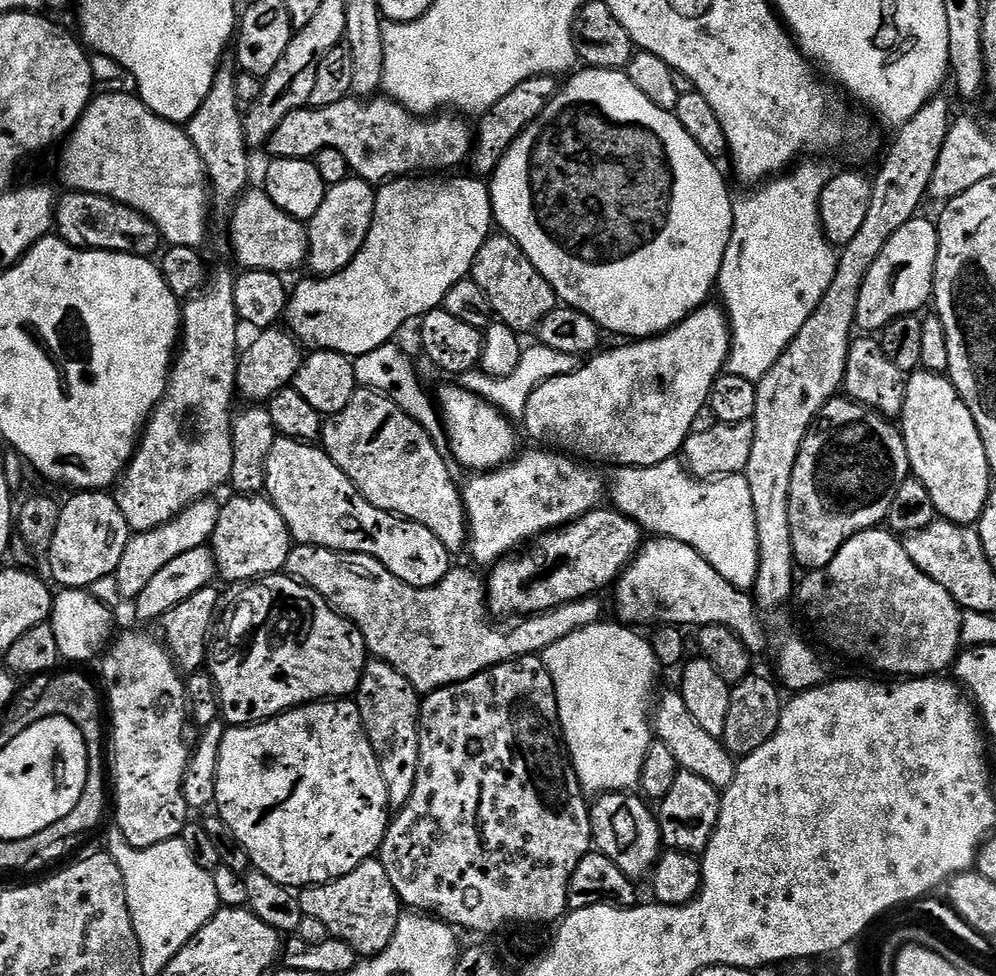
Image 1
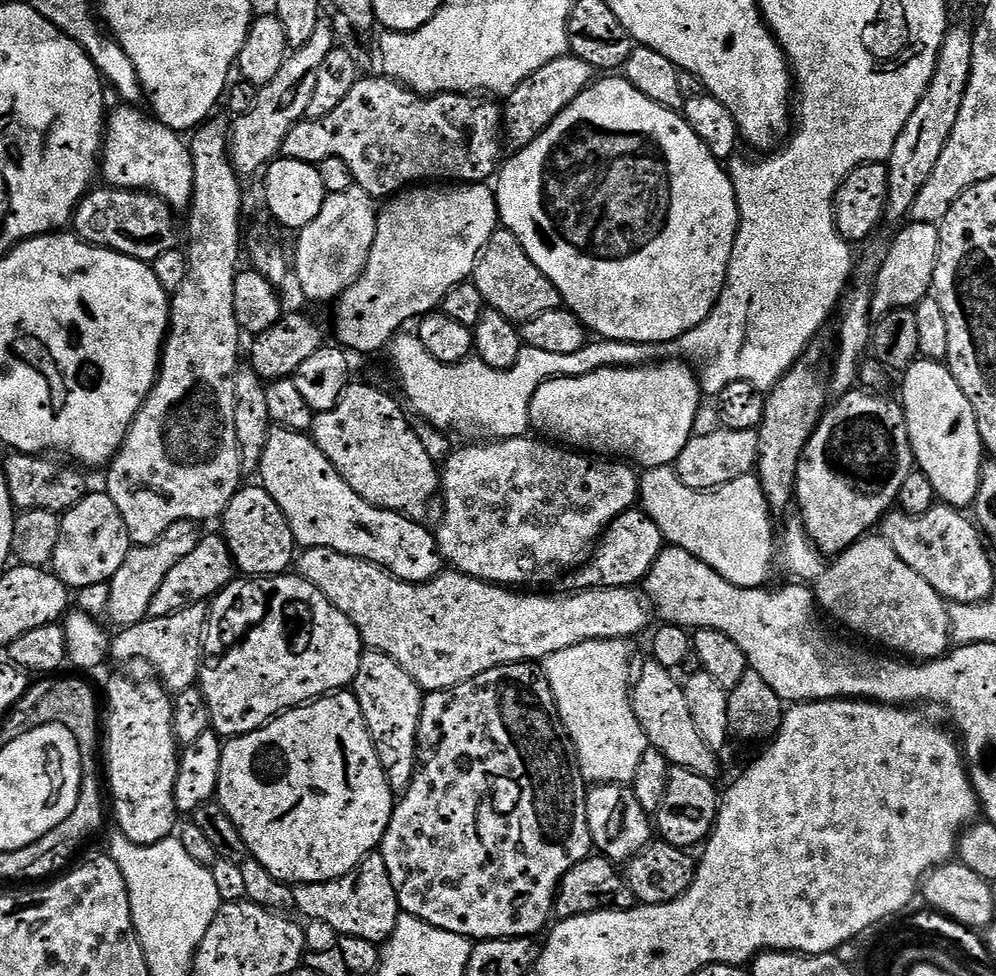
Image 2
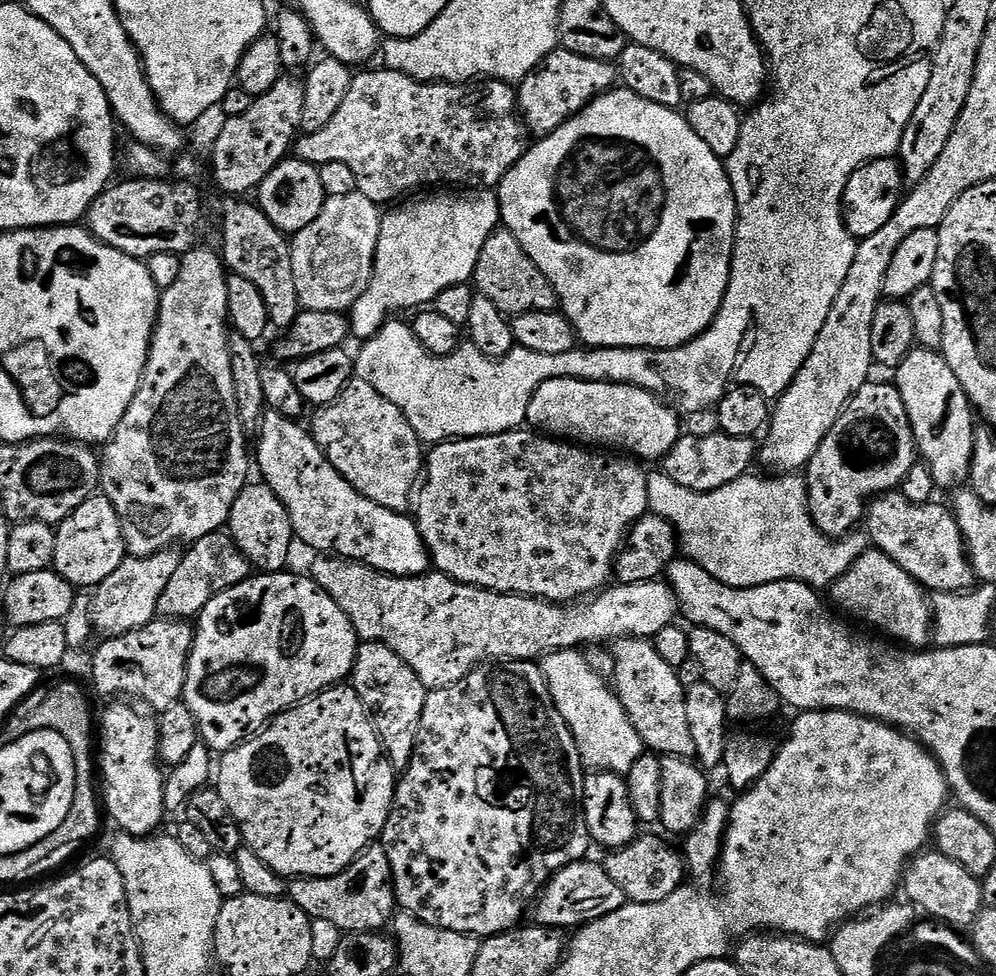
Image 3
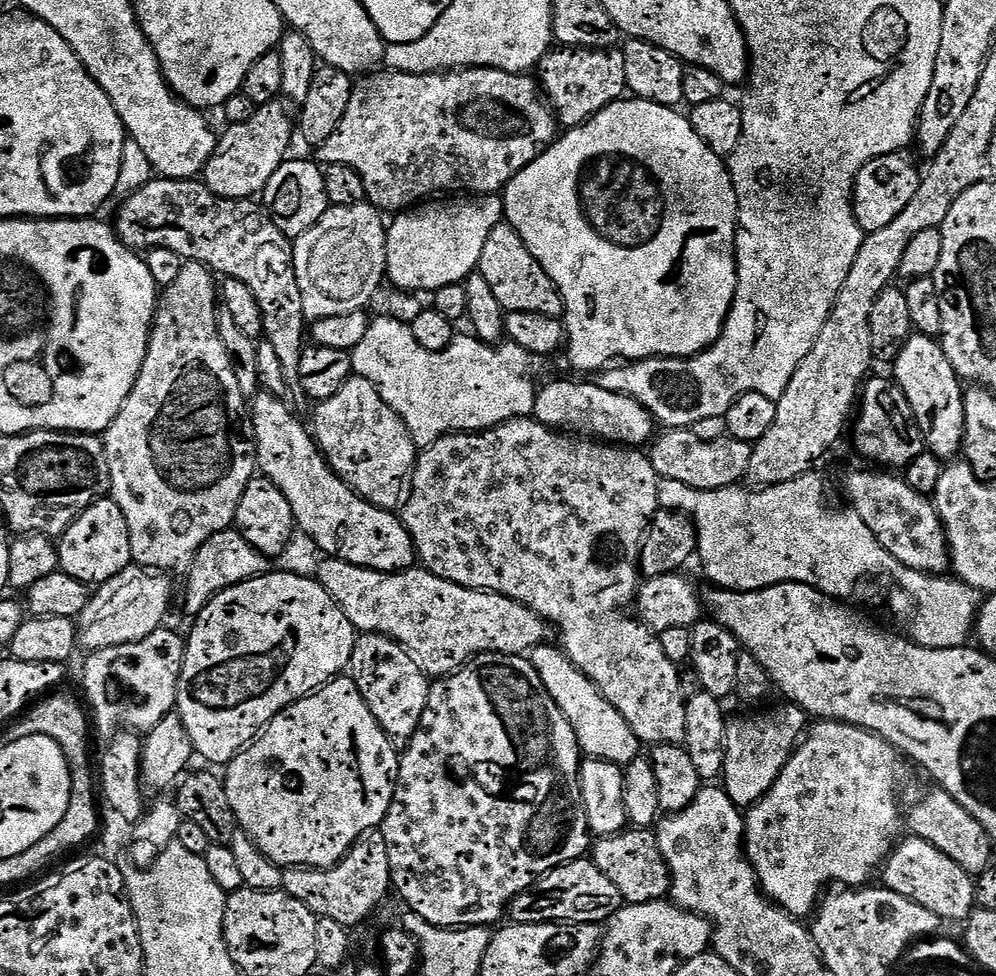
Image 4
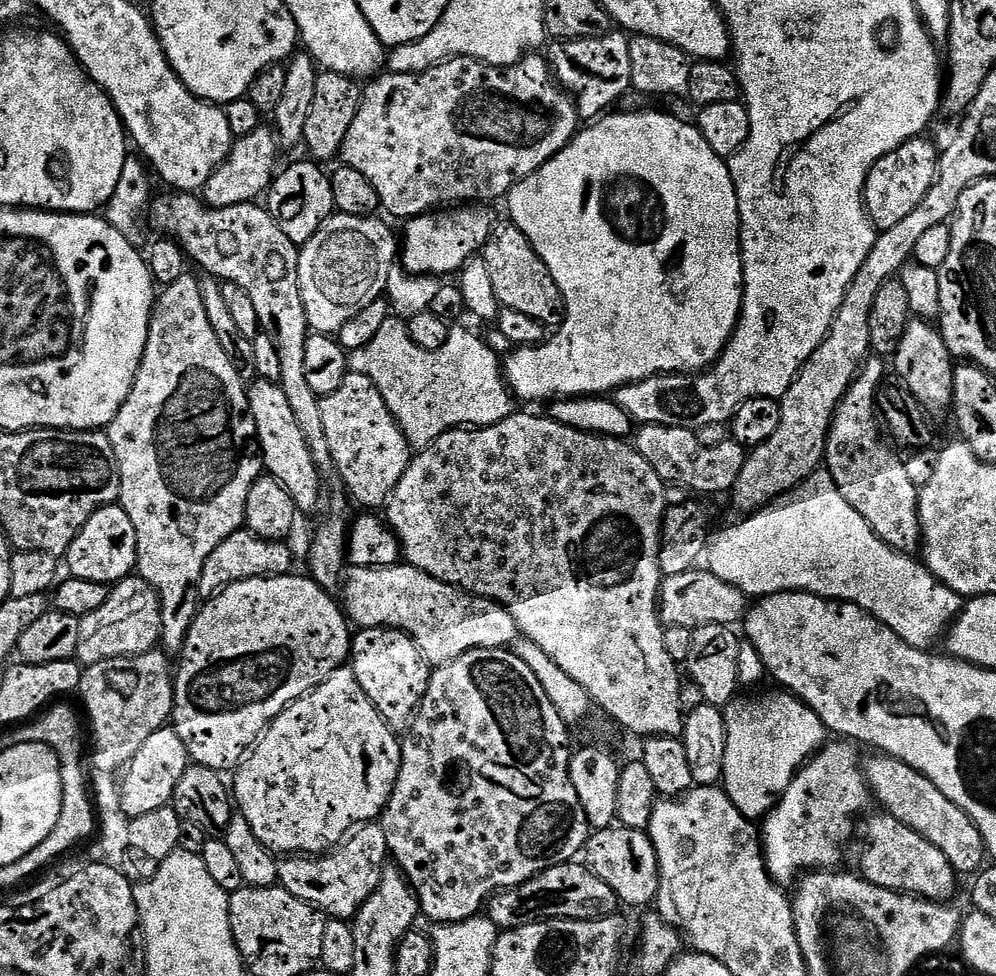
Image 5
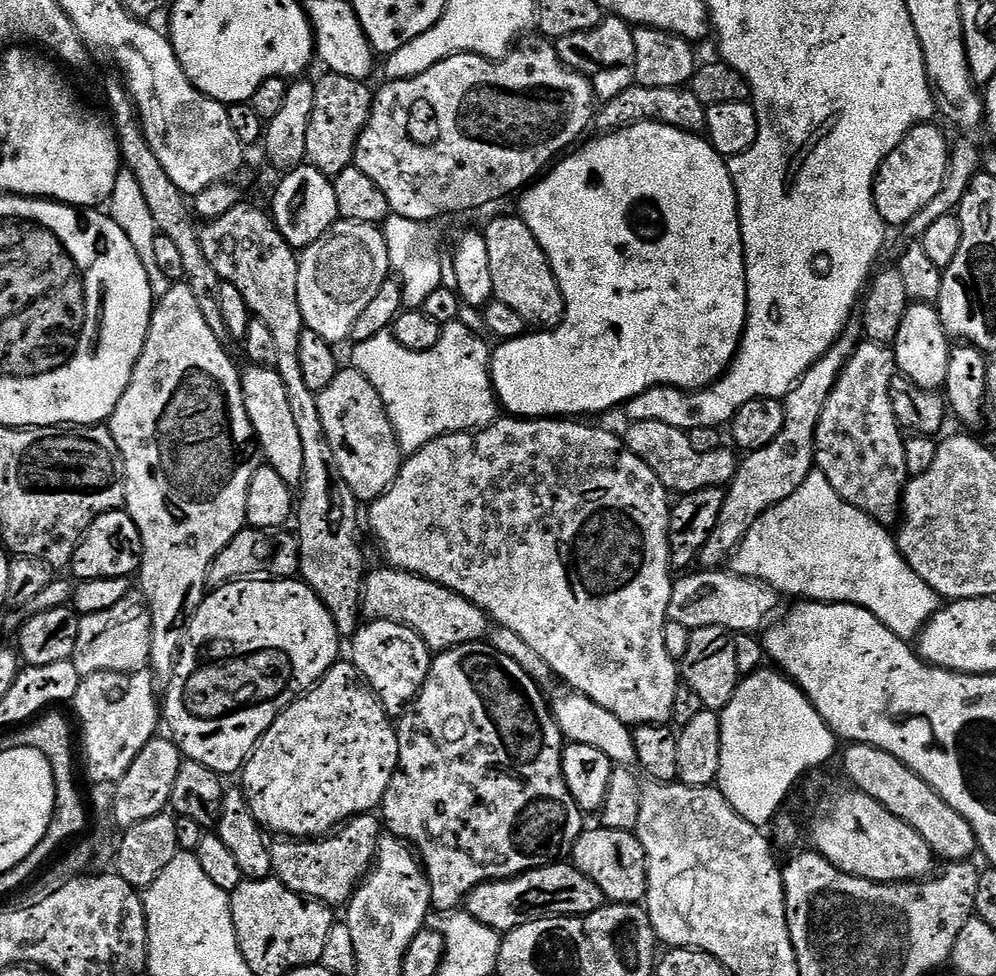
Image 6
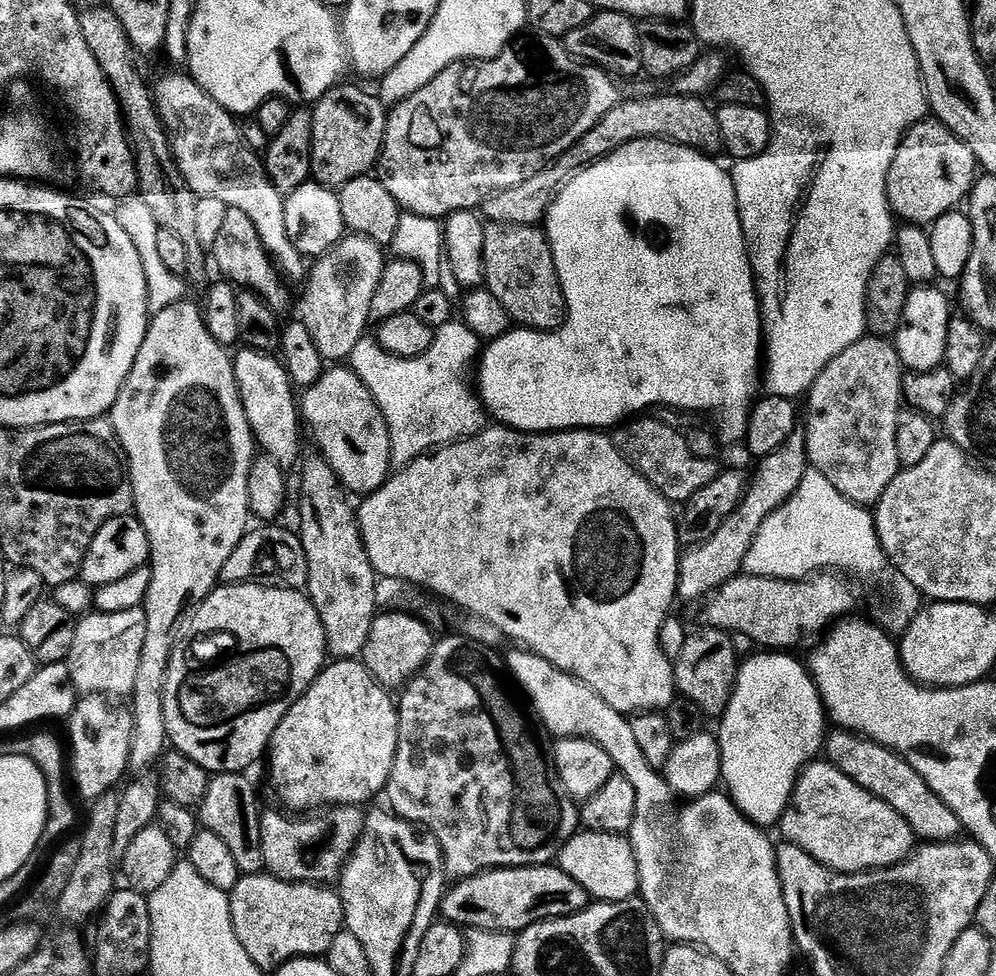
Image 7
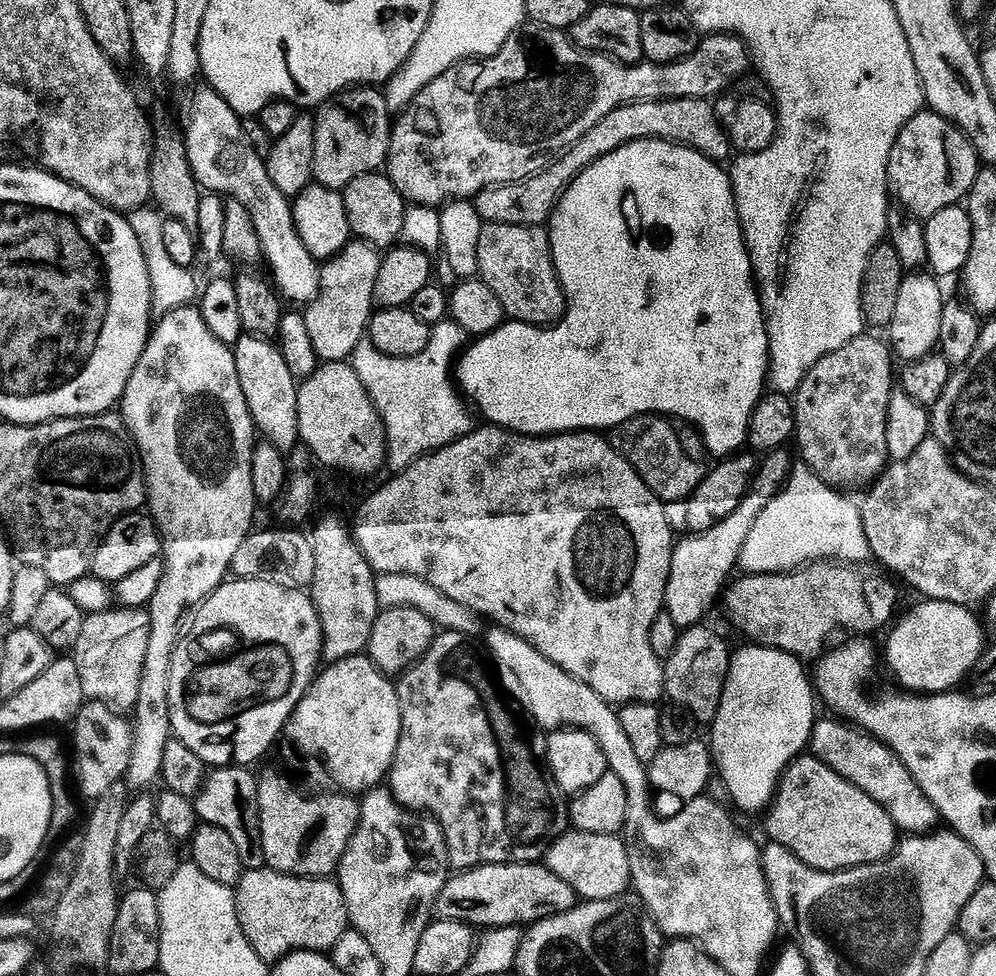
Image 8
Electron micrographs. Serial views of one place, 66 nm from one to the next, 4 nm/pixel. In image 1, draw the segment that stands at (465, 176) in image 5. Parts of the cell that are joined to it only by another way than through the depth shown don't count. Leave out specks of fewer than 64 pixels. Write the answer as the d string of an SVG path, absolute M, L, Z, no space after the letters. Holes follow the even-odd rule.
M345 98L325 108L299 108L282 118L268 139L266 151L278 160L312 160L327 148L338 150L360 179L379 186L393 178L432 174L435 168L456 170L472 154L474 128L460 114L433 114L427 118L387 98Z

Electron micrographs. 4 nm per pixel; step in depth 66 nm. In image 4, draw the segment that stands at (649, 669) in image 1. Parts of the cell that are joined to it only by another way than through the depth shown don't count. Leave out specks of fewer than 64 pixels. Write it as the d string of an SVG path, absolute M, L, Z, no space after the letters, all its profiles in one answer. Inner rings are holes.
M548 642L539 644L532 649L530 659L538 670L538 678L542 678L542 686L546 686L550 698L554 698L558 710L562 710L570 722L580 743L581 753L594 760L608 760L611 764L629 764L642 752L641 742L634 730L630 730L626 718L618 714L616 707L606 702L594 682L590 682L590 678L586 678L586 674L582 674L582 670L578 670L559 647L551 648L550 645Z

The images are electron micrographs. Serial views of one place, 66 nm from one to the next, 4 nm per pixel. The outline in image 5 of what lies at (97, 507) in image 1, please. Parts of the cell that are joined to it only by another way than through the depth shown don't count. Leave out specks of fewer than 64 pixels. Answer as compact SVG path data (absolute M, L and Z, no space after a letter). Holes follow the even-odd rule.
M119 503L107 504L105 508L90 514L86 526L78 530L78 536L70 542L66 563L72 571L69 573L77 580L114 586L136 572L137 550L138 540L130 523L130 514L126 514Z

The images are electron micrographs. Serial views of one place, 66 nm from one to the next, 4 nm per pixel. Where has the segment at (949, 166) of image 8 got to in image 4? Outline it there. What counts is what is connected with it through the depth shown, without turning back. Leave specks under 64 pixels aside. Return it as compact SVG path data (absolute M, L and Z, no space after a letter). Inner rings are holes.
M901 150L882 154L882 158L874 158L870 162L866 162L866 166L862 166L862 170L858 170L856 181L852 187L852 209L858 226L865 234L882 230L882 226L890 226L890 222L894 222L894 218L898 218L898 214L902 214L902 210L906 210L906 206L910 206L910 202L914 202L914 194L918 194L922 168L916 165L917 157L915 155L912 157L910 153L911 151Z

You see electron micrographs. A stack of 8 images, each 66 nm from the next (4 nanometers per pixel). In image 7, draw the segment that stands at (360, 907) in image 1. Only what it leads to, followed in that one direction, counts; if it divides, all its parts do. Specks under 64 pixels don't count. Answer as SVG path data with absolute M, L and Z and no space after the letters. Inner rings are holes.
M342 804L311 814L288 815L292 816L265 811L260 817L262 854L267 875L288 880L291 884L328 886L339 881L344 865L364 833L365 809L354 804Z

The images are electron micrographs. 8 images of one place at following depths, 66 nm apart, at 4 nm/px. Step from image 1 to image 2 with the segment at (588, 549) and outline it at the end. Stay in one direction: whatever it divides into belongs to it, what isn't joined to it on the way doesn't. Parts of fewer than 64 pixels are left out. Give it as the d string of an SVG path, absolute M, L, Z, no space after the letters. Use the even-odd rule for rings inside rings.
M633 506L608 523L594 551L587 557L586 563L577 567L569 575L573 576L569 578L567 587L579 590L582 588L631 588L639 585L648 576L648 571L654 566L654 562L658 562L658 554L662 554L664 547L666 547L666 541L662 530L658 530L658 526L643 510Z

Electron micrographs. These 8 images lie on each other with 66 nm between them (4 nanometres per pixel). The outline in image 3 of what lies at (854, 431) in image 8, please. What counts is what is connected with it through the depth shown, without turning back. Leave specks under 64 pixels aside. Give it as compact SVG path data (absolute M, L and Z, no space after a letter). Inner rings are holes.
M898 490L885 492L871 501L866 513L866 536L877 549L886 553L906 574L914 577L929 593L966 592L977 583L976 571L968 558L964 536L951 507L937 502L912 504Z

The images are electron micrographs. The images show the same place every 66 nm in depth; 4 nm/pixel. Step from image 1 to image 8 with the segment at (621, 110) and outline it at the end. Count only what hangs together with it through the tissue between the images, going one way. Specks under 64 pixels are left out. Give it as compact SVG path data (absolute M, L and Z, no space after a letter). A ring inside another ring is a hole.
M639 140L594 162L564 191L550 221L552 257L560 275L560 284L564 287L564 297L568 300L568 311L563 320L547 330L537 331L540 332L537 336L481 336L473 343L476 345L472 349L469 347L459 357L454 368L459 391L474 408L476 403L475 411L480 411L489 425L519 432L522 436L554 436L565 432L611 430L635 416L655 414L684 420L680 422L695 426L704 435L709 453L716 458L739 453L743 449L740 447L749 443L748 428L752 425L752 415L766 395L764 383L767 385L770 380L768 321L758 281L752 271L752 257L748 255L748 244L744 241L744 231L738 218L732 182L729 173L720 168L723 167L717 161L707 160L693 148L684 148L681 144L665 140Z

